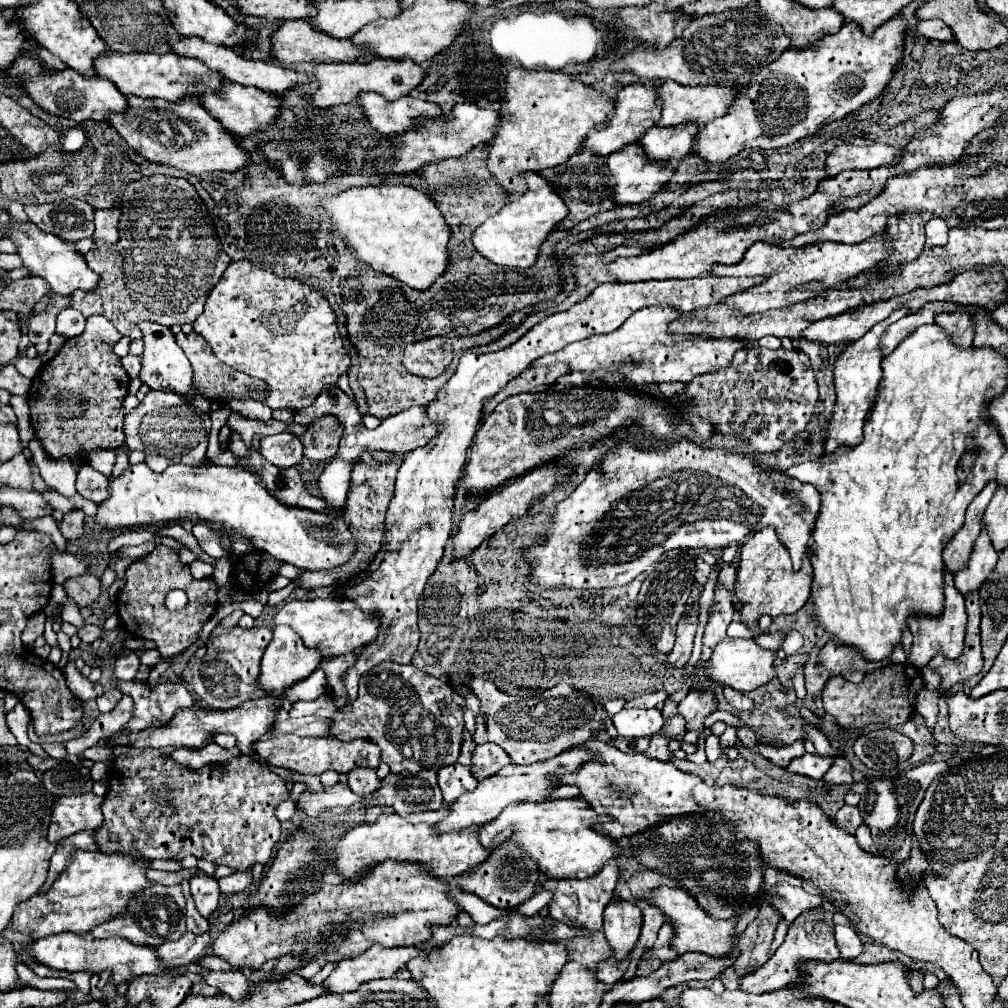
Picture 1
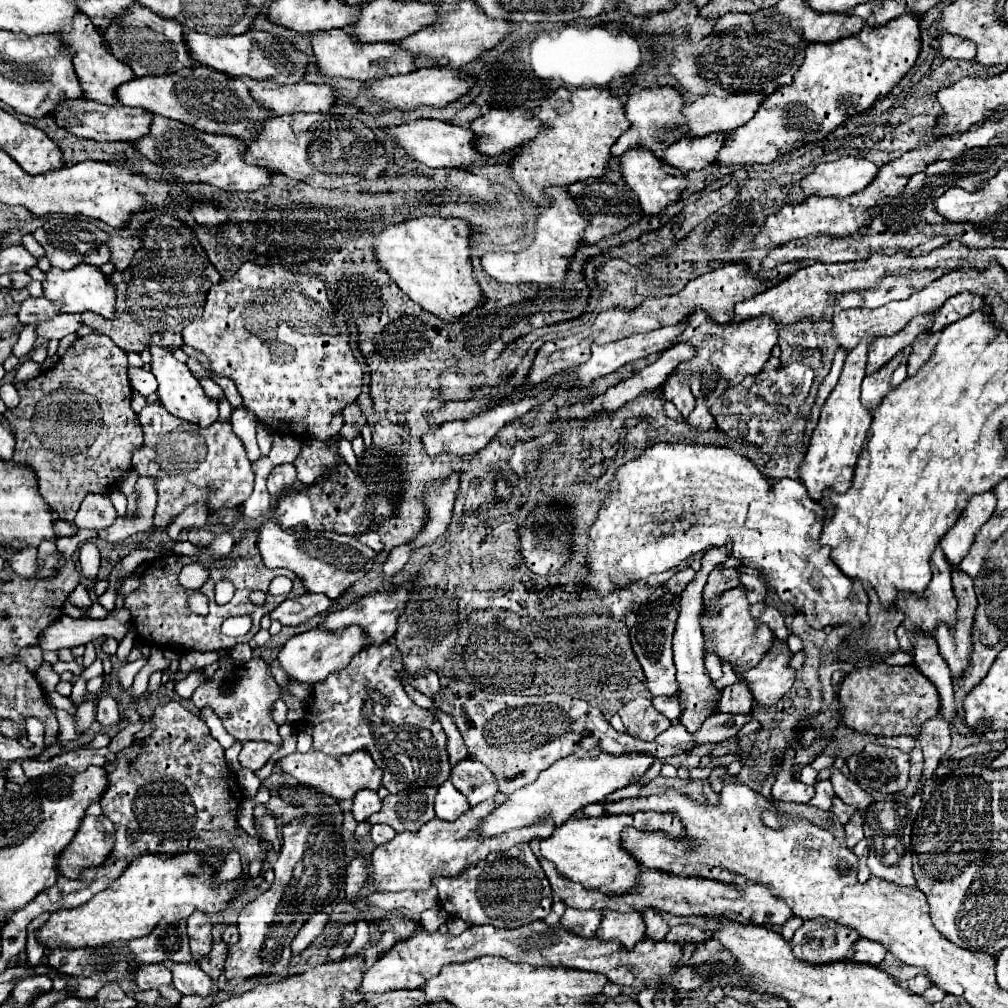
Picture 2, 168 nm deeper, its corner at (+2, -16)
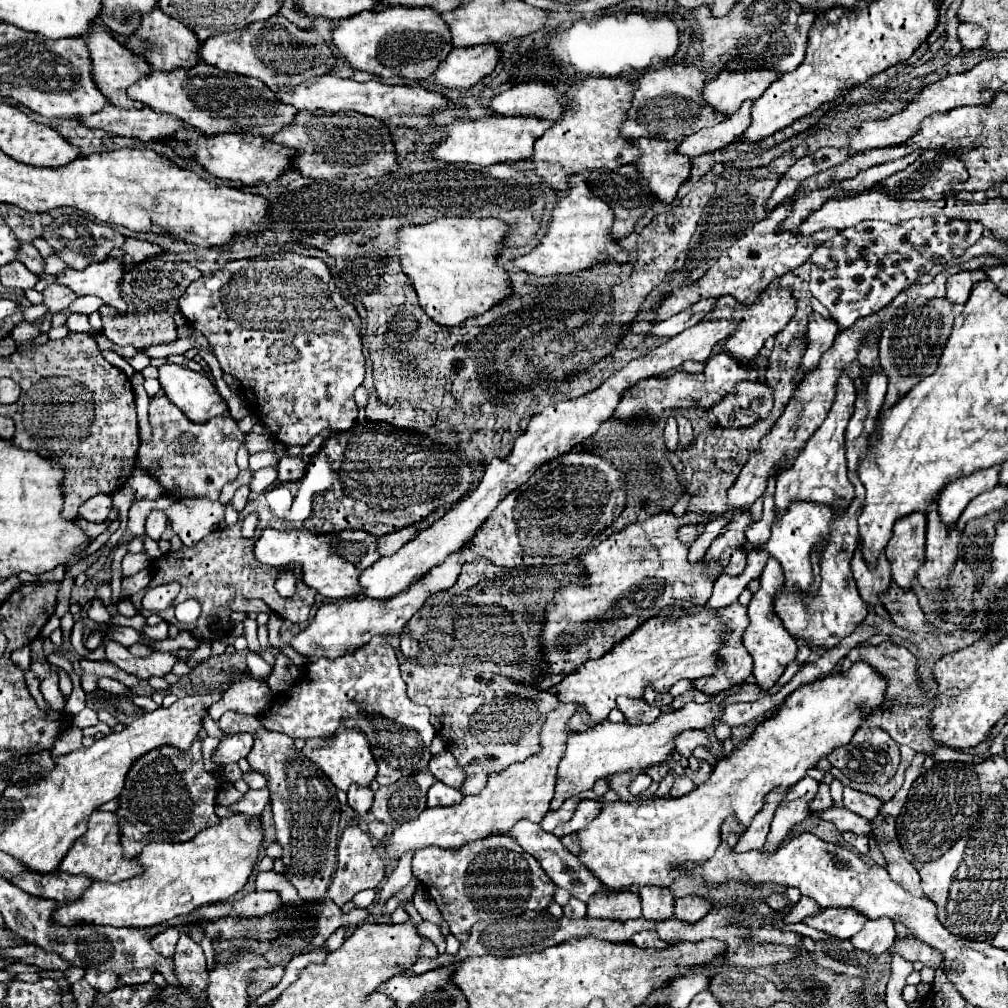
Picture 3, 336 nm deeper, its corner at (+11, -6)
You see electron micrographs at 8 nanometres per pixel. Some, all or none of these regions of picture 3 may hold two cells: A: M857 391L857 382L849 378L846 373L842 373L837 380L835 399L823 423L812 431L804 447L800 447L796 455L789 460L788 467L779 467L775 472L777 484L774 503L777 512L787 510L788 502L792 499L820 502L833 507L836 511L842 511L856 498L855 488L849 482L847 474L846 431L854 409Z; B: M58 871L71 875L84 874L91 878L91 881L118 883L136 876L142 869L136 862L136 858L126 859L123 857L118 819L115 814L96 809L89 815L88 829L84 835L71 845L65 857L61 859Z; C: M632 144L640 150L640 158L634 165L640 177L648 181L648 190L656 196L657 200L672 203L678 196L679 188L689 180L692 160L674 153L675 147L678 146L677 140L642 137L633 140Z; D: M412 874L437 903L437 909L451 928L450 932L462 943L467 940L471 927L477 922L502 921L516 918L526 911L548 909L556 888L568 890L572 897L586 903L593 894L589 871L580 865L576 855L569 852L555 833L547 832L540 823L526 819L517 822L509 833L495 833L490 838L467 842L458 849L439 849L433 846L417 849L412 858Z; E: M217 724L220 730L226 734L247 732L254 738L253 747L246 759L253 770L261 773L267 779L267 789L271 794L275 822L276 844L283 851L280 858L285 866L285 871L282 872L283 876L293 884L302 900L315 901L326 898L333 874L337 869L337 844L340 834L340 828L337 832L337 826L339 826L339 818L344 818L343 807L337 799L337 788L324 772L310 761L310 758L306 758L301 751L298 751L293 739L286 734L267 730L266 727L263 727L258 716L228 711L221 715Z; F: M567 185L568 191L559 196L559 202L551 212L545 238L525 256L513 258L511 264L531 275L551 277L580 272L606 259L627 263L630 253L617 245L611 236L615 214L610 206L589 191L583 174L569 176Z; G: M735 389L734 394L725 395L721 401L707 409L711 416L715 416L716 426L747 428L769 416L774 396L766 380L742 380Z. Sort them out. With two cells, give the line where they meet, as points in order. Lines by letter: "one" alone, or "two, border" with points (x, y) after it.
A: one
B: one
C: one
D: two, border (507, 833), (534, 858), (556, 887)
E: one
F: one
G: one

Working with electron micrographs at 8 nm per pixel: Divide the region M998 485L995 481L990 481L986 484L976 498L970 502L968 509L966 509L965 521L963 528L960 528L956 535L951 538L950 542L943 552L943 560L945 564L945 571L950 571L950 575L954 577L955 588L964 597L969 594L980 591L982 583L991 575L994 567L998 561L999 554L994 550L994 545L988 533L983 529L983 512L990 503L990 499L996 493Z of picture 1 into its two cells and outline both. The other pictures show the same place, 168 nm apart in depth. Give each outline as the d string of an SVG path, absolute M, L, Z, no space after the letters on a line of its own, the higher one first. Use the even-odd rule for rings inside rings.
M990 481L976 495L976 498L970 502L968 509L966 509L963 528L956 532L956 535L951 538L946 548L944 548L945 571L950 571L952 577L956 577L958 572L966 568L970 557L972 557L974 542L976 542L983 529L983 512L986 511L986 507L996 493L998 485L995 481Z
M985 529L974 542L972 557L966 568L954 577L955 588L964 597L980 591L982 583L991 575L998 561L999 554L994 550L994 545Z

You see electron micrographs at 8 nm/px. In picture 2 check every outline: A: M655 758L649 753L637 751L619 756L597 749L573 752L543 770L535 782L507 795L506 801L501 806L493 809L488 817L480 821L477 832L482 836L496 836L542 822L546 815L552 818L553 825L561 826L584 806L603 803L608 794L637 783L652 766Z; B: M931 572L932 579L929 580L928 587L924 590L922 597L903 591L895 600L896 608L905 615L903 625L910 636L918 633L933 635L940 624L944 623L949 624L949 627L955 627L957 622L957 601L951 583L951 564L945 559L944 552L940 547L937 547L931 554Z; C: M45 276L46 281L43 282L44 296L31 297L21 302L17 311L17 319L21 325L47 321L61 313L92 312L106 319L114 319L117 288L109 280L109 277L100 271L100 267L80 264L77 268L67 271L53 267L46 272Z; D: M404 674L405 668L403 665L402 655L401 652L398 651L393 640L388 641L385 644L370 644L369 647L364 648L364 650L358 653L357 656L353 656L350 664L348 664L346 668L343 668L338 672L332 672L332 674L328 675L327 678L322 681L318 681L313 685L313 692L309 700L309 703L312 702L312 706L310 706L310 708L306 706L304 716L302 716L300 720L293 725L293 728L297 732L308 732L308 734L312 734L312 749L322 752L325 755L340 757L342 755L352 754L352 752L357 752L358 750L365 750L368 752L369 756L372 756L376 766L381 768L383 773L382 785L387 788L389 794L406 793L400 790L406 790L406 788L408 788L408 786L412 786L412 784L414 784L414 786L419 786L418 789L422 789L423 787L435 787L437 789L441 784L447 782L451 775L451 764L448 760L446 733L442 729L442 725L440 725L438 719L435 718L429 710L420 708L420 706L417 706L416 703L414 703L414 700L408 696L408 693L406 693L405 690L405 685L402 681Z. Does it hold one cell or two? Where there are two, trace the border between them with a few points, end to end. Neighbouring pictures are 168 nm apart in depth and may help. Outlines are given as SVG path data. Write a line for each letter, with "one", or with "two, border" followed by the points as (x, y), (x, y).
A: one
B: one
C: two, border (43, 297), (47, 297), (52, 302), (57, 302), (62, 307), (63, 312)
D: one

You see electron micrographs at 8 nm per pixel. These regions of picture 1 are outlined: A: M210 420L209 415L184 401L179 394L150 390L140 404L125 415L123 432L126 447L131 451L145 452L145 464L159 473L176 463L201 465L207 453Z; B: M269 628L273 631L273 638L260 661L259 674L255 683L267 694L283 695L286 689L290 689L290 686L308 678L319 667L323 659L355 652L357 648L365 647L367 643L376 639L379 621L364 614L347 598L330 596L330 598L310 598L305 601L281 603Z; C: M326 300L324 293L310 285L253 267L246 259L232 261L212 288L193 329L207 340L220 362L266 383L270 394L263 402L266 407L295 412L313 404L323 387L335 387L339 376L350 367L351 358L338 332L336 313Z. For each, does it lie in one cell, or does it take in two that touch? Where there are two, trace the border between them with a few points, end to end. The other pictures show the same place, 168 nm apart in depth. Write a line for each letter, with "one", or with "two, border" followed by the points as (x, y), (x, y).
A: one
B: two, border (272, 630), (278, 625), (287, 625), (307, 647), (316, 648), (322, 659)
C: one

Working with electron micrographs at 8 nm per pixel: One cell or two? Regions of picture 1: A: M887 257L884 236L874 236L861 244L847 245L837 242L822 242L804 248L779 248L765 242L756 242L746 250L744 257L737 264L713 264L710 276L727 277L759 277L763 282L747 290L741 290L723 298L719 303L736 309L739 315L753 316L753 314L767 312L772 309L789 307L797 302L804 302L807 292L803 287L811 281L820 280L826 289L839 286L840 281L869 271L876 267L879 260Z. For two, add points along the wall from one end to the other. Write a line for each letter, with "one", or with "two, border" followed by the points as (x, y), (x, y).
A: one

